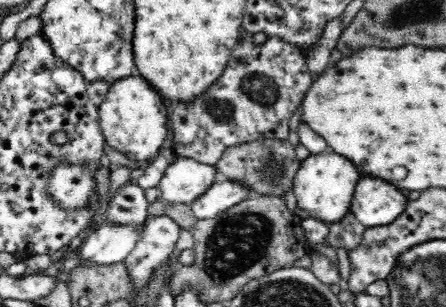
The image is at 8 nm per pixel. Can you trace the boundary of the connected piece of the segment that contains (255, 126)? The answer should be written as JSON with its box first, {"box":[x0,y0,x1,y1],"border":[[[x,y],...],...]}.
{"box":[169,29,314,167],"border":[[[242,29],[228,66],[219,80],[198,100],[174,104],[169,112],[170,138],[175,154],[215,167],[230,148],[257,140],[290,140],[290,118],[294,116],[294,110],[300,106],[303,94],[314,79],[306,63],[306,55],[307,50],[282,37],[268,37],[263,44],[255,44],[252,34]]]}

